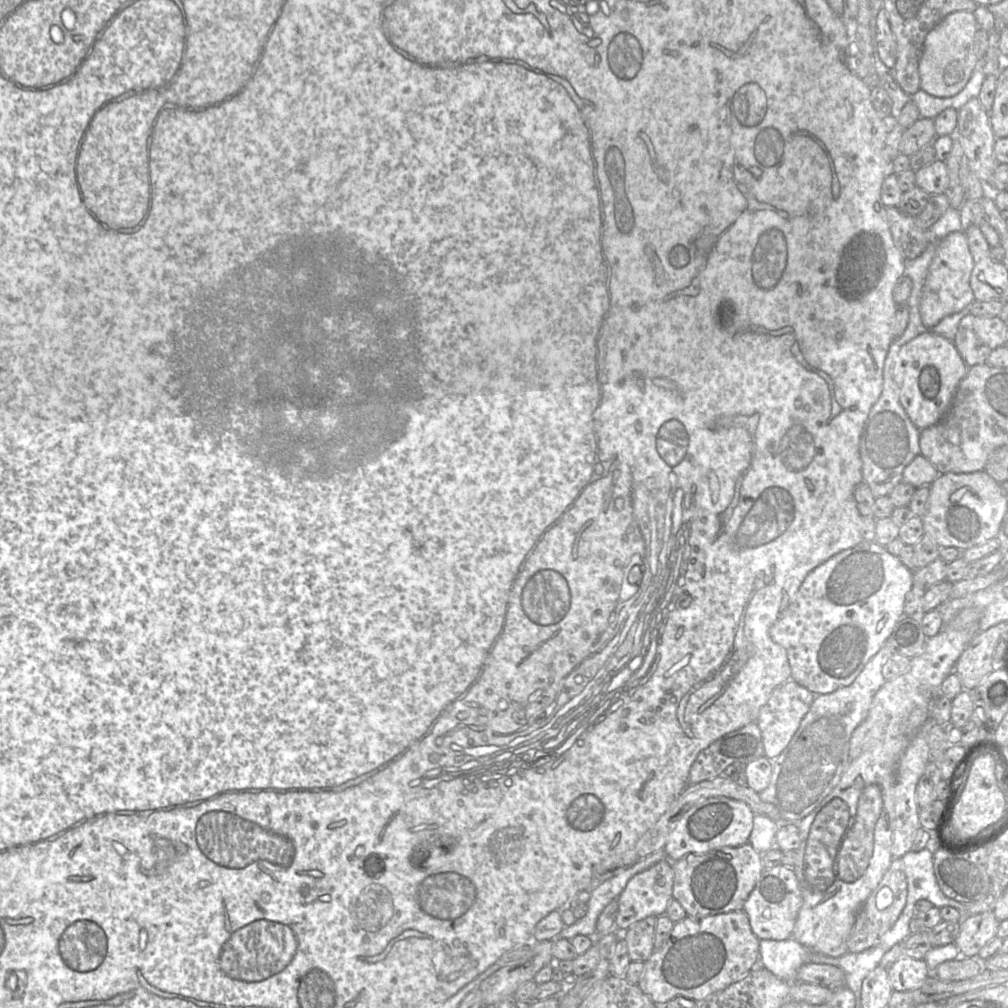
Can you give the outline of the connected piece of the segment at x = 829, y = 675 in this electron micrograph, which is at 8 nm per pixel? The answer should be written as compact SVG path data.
M862 541L840 551L805 576L794 601L770 627L772 640L786 651L790 679L813 694L822 695L850 685L870 659L884 646L903 617L907 593L914 584L913 572L876 541Z

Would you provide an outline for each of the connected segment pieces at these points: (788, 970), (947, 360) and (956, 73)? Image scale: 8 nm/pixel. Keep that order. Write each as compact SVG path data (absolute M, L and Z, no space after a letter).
M793 937L759 939L759 965L784 981L795 982L799 968L807 962L807 951L810 950Z
M930 331L901 347L894 365L894 380L899 386L901 405L917 428L922 430L937 423L948 412L968 368L953 341Z
M956 11L947 15L927 34L919 61L920 89L939 98L961 92L980 65L975 53L978 23L972 12Z

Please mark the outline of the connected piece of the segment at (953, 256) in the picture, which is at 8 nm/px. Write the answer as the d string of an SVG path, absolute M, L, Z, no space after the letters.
M965 231L953 232L938 242L922 289L920 302L920 316L926 327L937 325L945 317L962 311L975 301L970 286L972 270L973 257Z

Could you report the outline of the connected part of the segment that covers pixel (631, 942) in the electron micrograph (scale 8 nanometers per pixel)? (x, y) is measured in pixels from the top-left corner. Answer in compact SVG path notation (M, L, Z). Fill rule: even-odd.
M649 916L621 933L621 938L627 943L631 961L645 962L654 952L656 921L656 916Z

